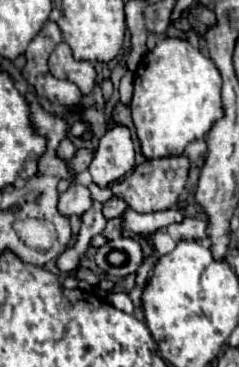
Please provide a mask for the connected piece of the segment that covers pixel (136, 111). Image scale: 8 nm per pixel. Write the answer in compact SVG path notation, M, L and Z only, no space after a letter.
M165 38L145 54L135 72L131 112L145 158L181 156L189 142L203 138L211 124L223 116L221 76L217 66L187 40Z

